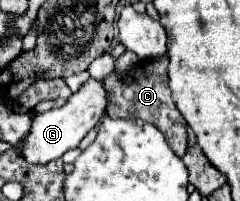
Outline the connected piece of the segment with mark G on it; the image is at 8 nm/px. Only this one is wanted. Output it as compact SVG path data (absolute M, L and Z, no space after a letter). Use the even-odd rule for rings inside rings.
M89 80L79 92L71 94L65 106L53 108L43 114L35 114L27 138L21 144L17 144L17 152L25 156L29 164L47 164L51 160L61 158L67 150L77 148L83 136L99 124L99 120L105 116L105 108L107 108L107 92L103 84L97 80Z

